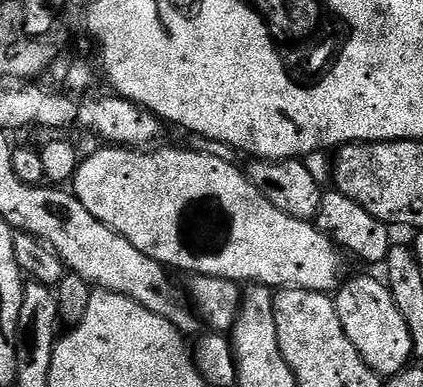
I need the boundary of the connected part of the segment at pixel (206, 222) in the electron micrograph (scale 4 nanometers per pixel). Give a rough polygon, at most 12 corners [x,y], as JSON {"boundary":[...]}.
{"boundary":[[101,146],[87,214],[170,269],[329,294],[342,253],[221,156]]}

